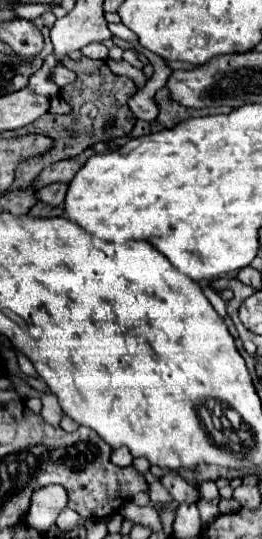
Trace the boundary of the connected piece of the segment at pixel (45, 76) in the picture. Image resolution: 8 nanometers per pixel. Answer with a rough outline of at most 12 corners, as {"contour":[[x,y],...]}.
{"contour":[[53,54],[29,78],[27,88],[41,96],[57,96],[61,88],[51,80],[57,66]]}

